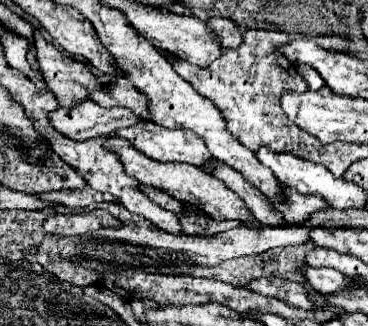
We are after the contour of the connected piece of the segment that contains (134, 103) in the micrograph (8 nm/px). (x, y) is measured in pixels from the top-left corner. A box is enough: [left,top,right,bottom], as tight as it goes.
[93,80,151,120]

